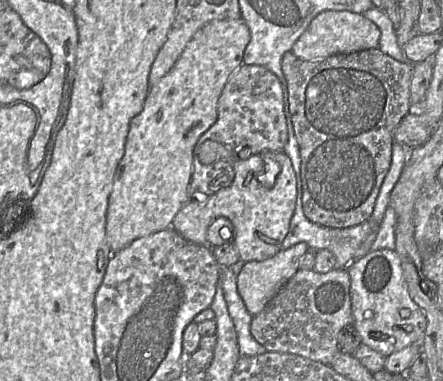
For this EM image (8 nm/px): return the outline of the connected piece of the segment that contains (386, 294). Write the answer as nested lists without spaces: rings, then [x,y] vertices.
[[[395,250],[370,251],[348,265],[354,327],[362,344],[388,357],[411,344],[420,344],[426,330],[424,311],[411,299],[401,261]]]

